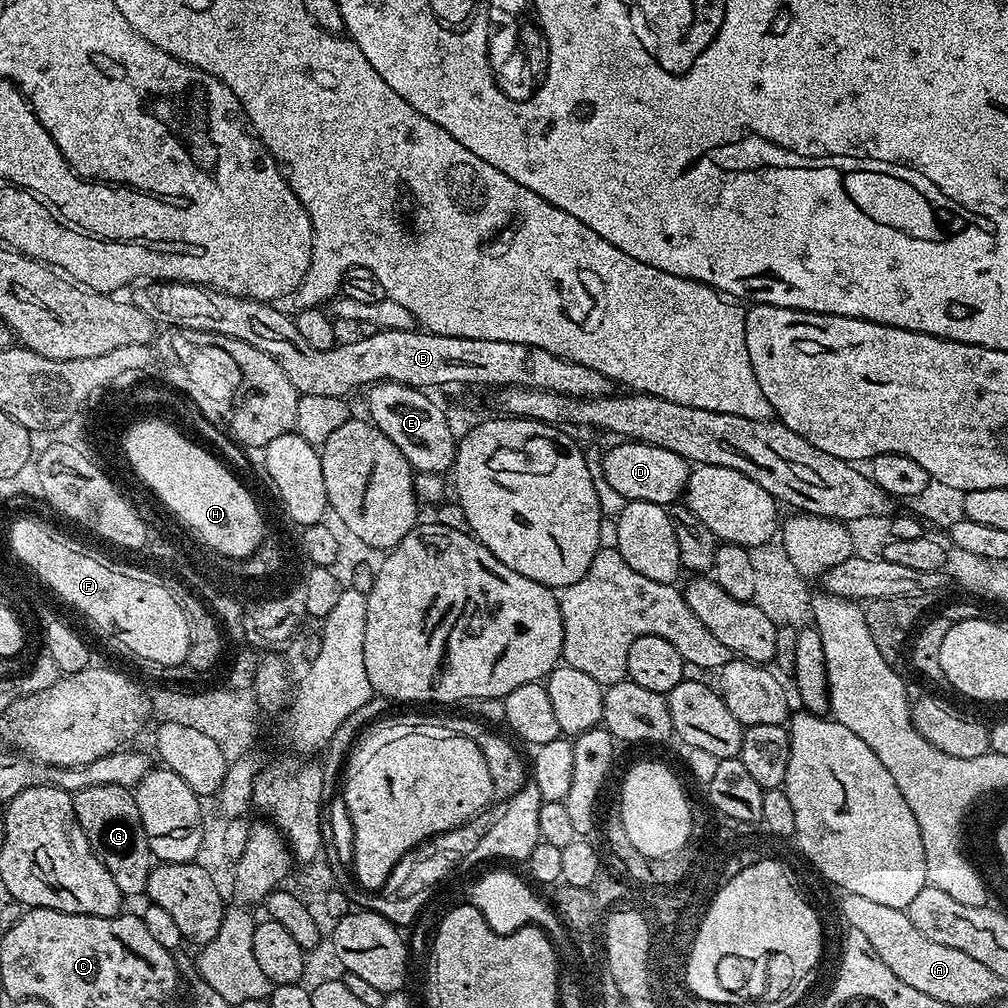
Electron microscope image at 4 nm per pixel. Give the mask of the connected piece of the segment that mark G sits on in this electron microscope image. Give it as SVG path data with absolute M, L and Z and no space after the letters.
M86 786L72 797L74 814L80 829L86 834L94 854L110 870L114 886L118 886L121 897L143 897L148 891L148 879L154 867L154 857L146 830L142 830L142 814L138 814L138 802L133 789L122 786Z

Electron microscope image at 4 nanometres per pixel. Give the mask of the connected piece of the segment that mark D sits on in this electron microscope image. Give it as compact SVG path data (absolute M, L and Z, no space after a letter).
M616 442L604 456L603 483L619 494L621 501L637 500L670 505L685 495L690 473L689 461L670 450L635 442Z

